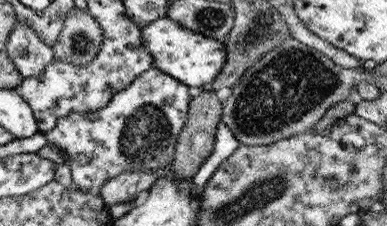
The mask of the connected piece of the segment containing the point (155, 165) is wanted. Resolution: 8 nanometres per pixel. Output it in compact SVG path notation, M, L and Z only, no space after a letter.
M150 68L138 76L131 86L112 96L101 108L90 113L73 111L67 116L60 116L56 125L43 132L48 144L57 146L66 154L71 167L72 181L80 190L99 190L106 182L117 175L127 172L155 171L161 173L173 163L179 133L188 117L191 102L189 86L157 68Z

